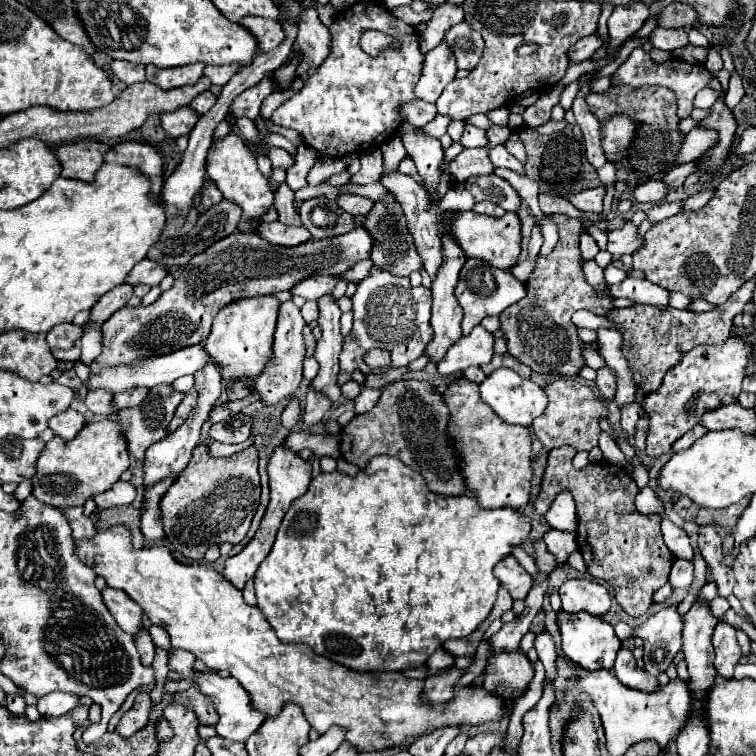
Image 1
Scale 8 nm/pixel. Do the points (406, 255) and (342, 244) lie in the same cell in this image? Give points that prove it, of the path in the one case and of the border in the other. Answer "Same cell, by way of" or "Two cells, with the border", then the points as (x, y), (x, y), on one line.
Two cells, with the border (360, 222), (363, 224), (363, 227), (366, 227), (371, 232), (371, 235), (375, 237), (374, 247), (373, 251), (371, 251), (370, 258)

